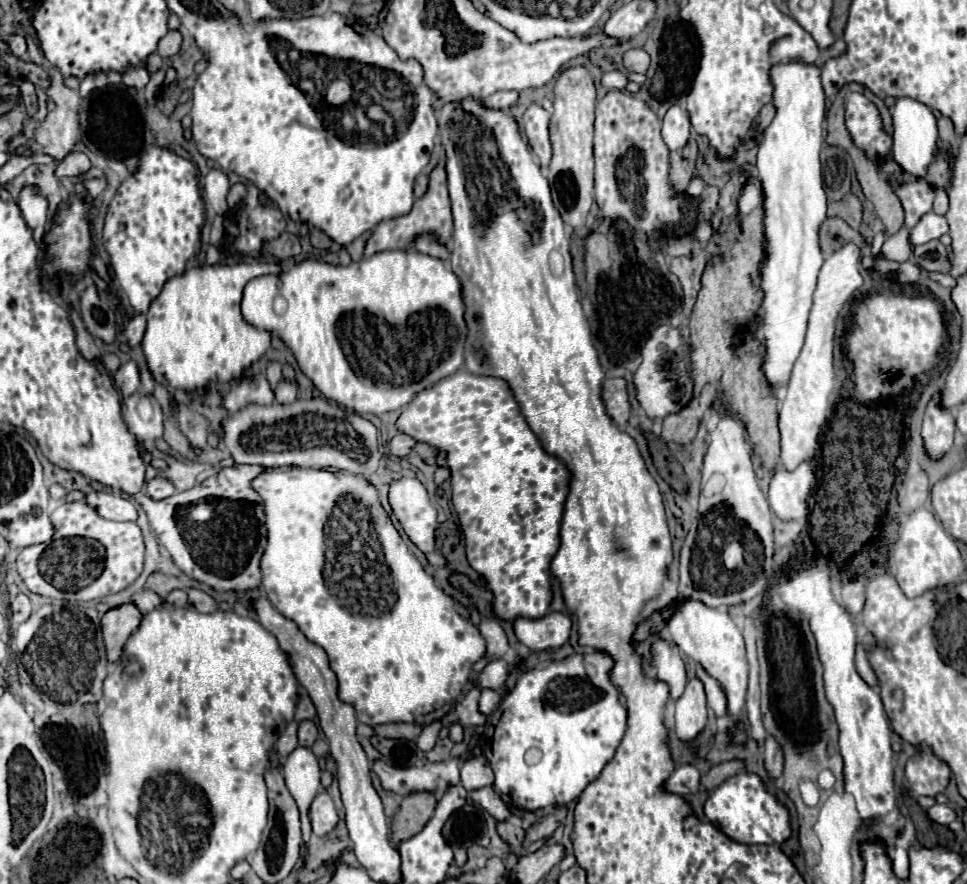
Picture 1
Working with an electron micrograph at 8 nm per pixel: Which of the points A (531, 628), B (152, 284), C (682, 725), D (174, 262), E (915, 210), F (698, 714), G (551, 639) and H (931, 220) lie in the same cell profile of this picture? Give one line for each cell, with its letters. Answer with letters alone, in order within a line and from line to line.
A G
B D
C F
E
H

